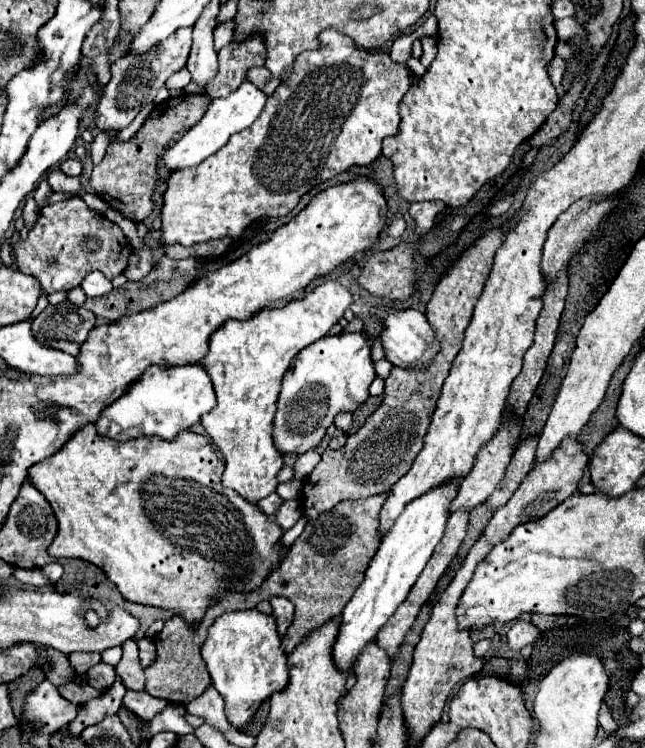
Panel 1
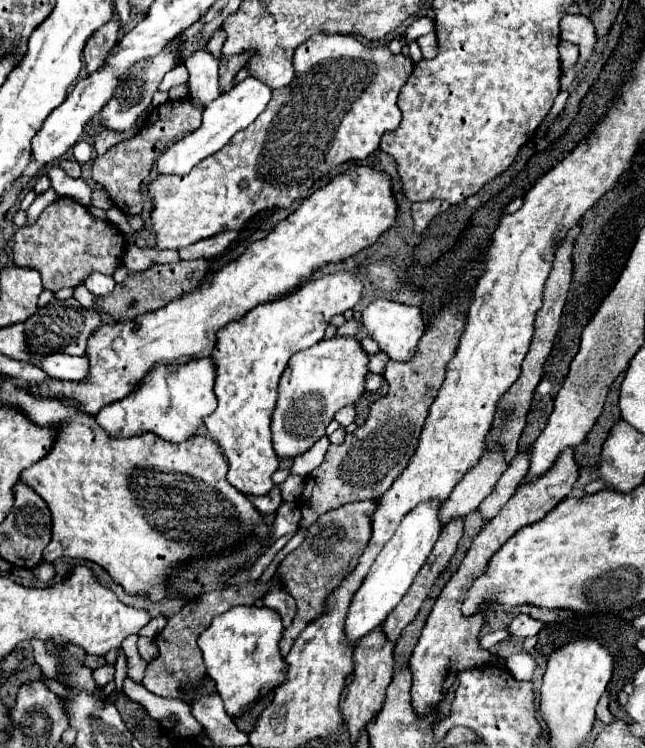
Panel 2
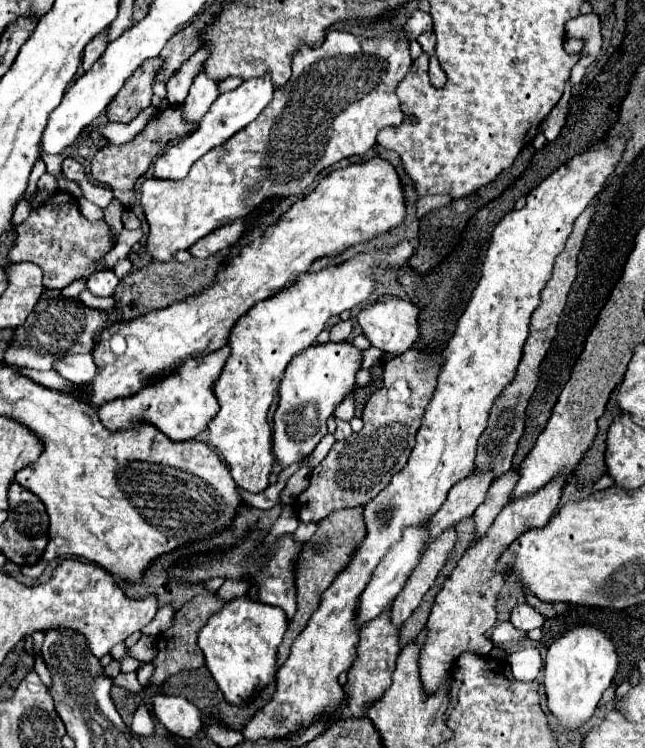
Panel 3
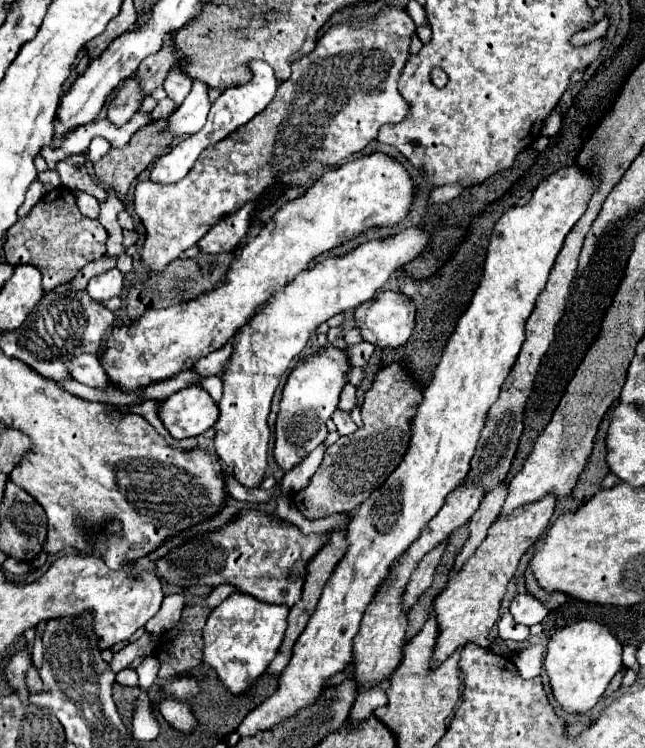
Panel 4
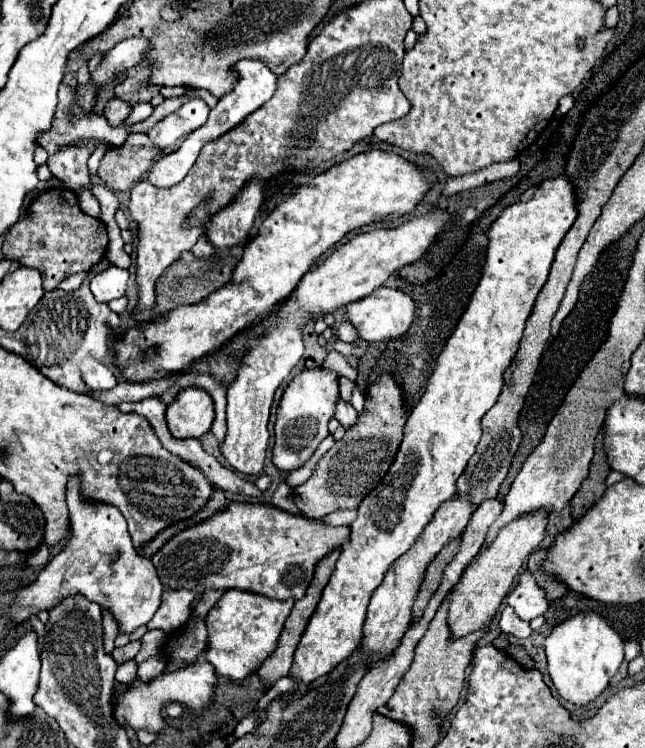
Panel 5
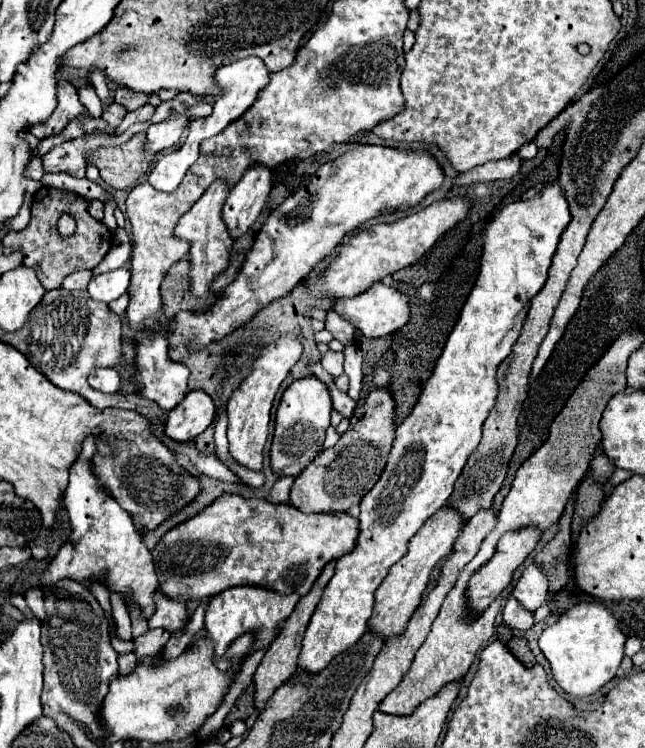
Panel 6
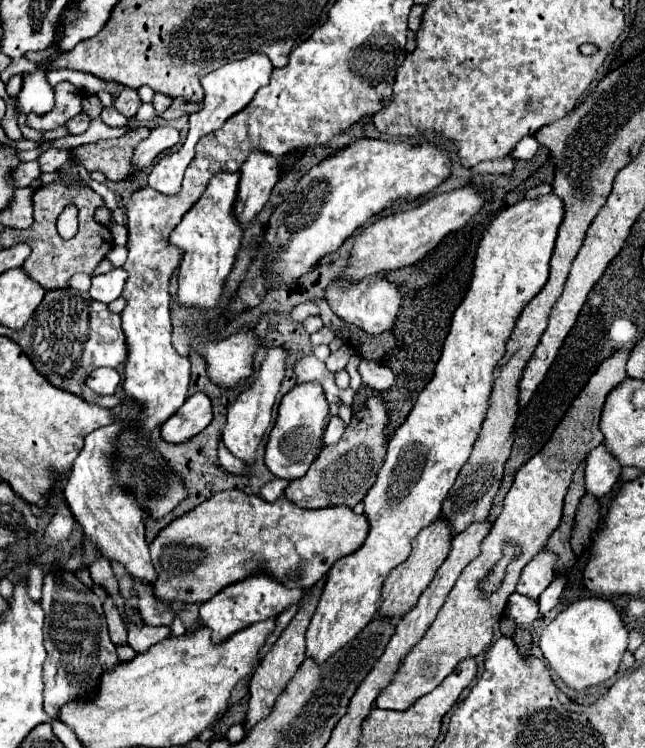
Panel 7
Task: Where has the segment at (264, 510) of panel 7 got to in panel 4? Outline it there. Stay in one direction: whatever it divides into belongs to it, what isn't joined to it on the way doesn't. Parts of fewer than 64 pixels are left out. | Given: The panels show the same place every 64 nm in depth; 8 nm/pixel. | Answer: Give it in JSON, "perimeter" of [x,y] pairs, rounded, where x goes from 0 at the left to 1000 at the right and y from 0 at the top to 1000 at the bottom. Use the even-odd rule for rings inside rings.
{"perimeter":[[[394,682],[375,684],[360,701],[322,714],[319,719],[288,725],[242,751],[245,770],[260,781],[298,783],[341,783],[360,781],[416,807],[440,807],[453,813],[468,797],[478,749],[502,730],[502,714],[471,717],[456,701],[425,695]]]}

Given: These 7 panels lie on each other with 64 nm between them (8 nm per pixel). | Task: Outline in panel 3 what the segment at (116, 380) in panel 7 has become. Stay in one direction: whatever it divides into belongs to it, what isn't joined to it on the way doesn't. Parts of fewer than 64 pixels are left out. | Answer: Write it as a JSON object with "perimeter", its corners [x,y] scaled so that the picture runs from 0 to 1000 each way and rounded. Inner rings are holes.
{"perimeter":[[[102,473],[87,481],[87,500],[118,516],[140,513],[149,503],[149,487],[143,481],[143,473]]]}

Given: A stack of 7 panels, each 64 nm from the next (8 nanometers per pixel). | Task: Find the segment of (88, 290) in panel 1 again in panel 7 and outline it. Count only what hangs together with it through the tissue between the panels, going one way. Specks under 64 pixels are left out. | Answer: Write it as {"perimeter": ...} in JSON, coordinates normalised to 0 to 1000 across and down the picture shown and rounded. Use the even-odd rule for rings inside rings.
{"perimeter":[[[189,358],[171,361],[155,369],[143,369],[143,382],[140,382],[143,401],[171,406],[174,401],[186,398],[186,393],[192,388],[192,374],[195,374],[195,364]]]}

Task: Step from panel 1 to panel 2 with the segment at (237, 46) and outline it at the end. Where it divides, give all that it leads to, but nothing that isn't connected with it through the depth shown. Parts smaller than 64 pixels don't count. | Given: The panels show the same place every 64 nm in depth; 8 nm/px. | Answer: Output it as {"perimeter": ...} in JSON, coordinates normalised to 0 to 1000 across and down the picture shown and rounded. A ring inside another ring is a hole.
{"perimeter":[[[375,70],[366,75],[357,75],[353,80],[341,83],[341,126],[353,123],[363,115],[366,99],[378,91],[378,86],[394,75],[394,70]]]}

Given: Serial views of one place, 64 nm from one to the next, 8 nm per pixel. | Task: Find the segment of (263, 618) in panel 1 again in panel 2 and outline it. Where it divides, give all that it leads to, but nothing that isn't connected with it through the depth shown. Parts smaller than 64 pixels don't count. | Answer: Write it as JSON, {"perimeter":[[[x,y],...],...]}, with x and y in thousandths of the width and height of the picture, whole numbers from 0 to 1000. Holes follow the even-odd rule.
{"perimeter":[[[363,810],[335,824],[326,840],[313,845],[307,864],[316,874],[319,898],[335,912],[353,957],[375,957],[397,936],[443,909],[443,885],[431,869],[437,842],[434,824],[419,813]]]}

